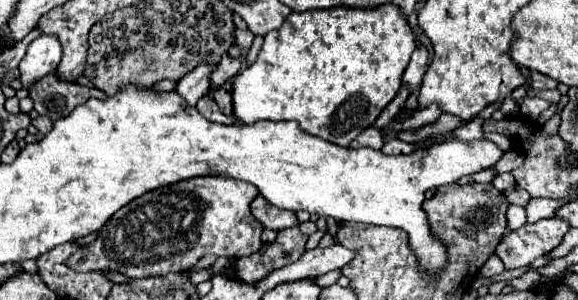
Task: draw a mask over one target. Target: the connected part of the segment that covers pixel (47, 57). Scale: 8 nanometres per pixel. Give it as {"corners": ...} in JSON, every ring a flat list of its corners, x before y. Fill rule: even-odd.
{"corners":[[40,34,26,50,26,56,20,62,20,80,28,88,30,82,36,82,38,78,52,72,62,58,62,46,58,42,58,36]]}

